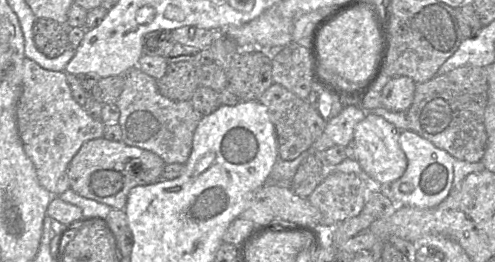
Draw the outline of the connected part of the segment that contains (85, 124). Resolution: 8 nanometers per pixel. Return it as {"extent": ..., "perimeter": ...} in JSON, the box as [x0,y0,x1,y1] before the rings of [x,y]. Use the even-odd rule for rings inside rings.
{"extent":[16,57,105,195],"perimeter":[[[27,57],[23,62],[22,93],[16,119],[24,151],[33,162],[38,180],[54,195],[70,188],[67,169],[81,146],[89,140],[104,137],[105,124],[91,117],[73,98],[67,73],[44,69]]]}

